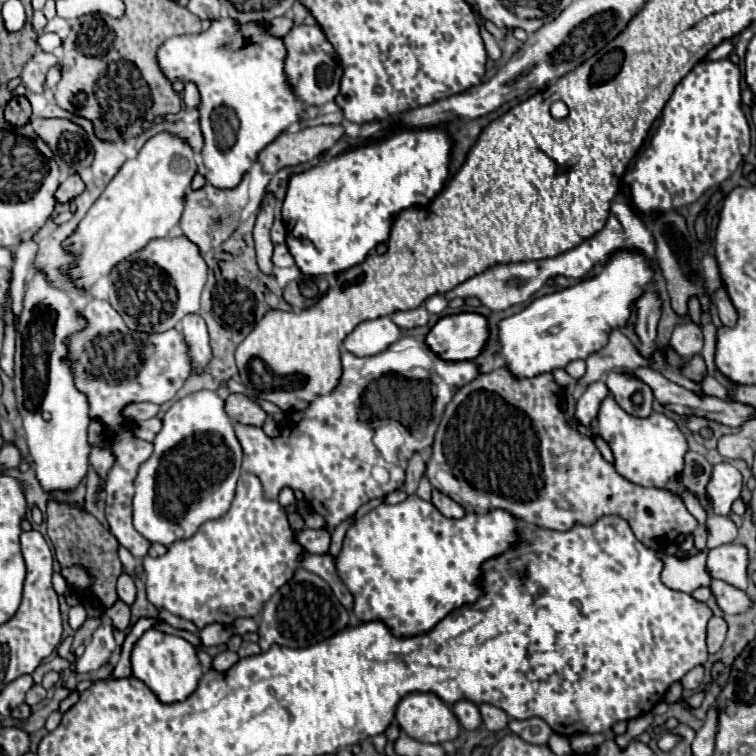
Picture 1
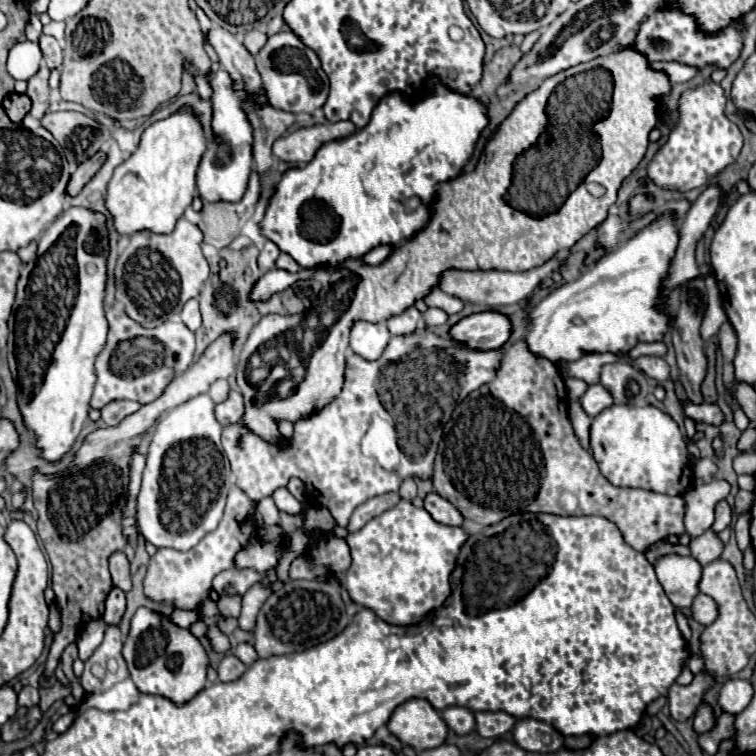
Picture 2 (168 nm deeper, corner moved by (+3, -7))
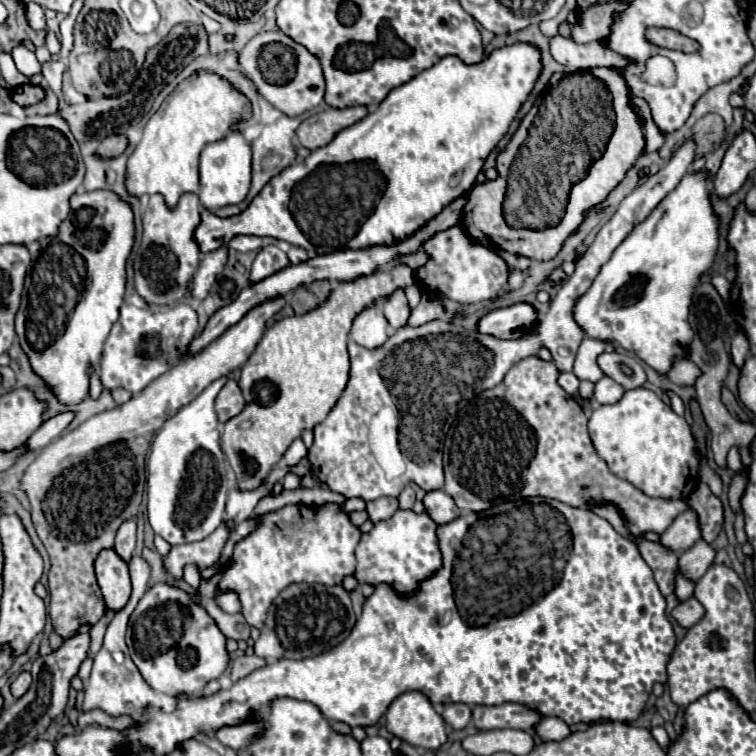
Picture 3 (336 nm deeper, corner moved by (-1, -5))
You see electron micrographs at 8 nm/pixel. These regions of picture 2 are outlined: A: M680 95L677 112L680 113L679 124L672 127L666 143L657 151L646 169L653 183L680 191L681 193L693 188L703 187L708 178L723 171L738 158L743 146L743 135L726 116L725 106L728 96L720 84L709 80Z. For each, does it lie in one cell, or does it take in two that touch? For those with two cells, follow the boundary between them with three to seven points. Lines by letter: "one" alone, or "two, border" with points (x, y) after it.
A: one

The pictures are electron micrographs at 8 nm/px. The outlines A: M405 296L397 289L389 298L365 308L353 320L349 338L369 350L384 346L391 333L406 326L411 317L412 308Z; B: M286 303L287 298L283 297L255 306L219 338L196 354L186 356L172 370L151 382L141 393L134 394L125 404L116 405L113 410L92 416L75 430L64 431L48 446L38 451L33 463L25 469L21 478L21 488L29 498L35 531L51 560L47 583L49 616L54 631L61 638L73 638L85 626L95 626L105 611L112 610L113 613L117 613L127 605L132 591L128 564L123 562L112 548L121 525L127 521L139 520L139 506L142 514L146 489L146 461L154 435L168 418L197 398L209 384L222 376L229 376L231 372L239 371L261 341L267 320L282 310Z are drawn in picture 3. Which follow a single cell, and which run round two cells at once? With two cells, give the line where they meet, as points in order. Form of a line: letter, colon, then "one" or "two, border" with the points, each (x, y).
A: two, border (381, 302), (382, 312), (391, 332)
B: two, border (111, 549), (104, 548), (96, 556), (93, 563), (96, 582), (104, 604), (108, 609)

